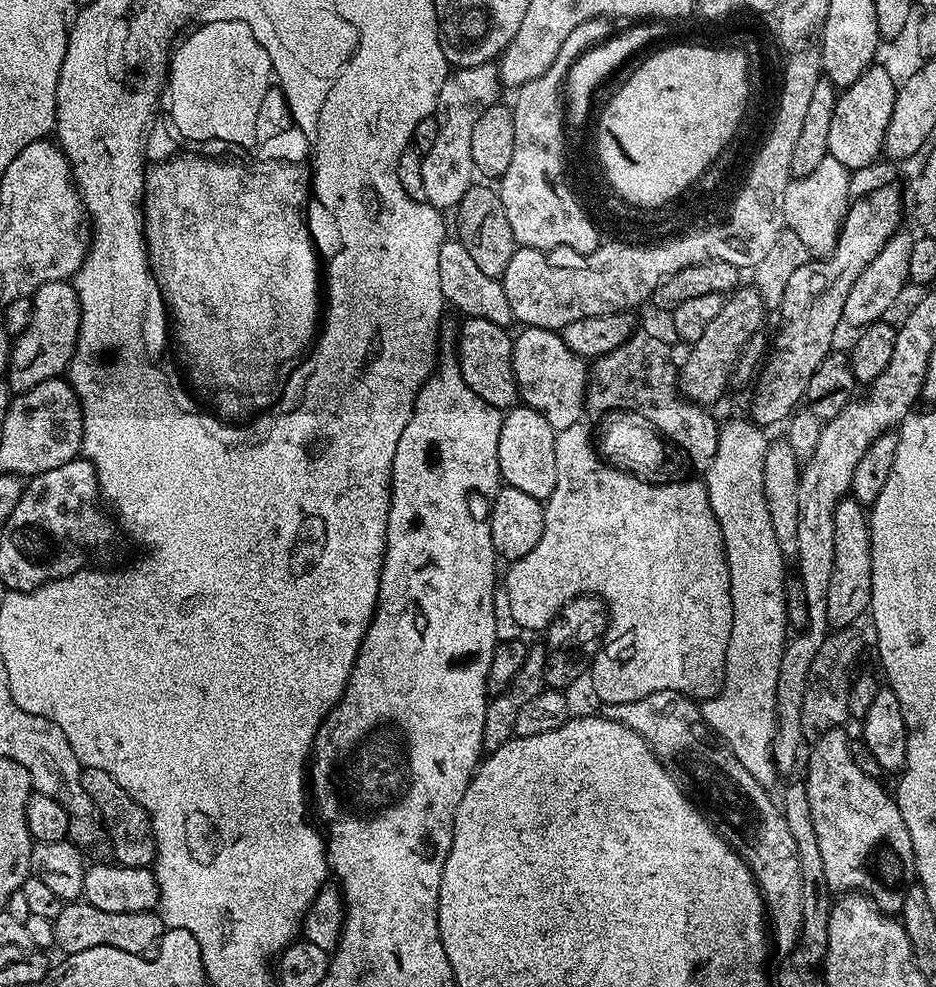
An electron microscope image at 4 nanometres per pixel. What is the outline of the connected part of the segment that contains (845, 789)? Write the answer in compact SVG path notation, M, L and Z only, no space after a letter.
M837 726L814 741L808 756L808 777L802 780L810 798L826 882L833 893L848 894L855 890L871 898L884 912L898 914L904 889L913 883L916 871L910 830L902 822L895 799L884 793L881 781L858 770L850 754L850 736L844 730Z

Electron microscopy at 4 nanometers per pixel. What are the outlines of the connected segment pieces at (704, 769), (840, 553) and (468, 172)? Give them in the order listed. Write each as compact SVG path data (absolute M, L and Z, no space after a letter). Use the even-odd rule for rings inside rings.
M658 690L654 694L646 694L646 698L635 700L634 702L622 702L621 704L605 704L602 708L603 715L607 716L609 720L614 722L622 722L622 726L626 726L630 730L634 730L639 734L644 741L647 742L648 748L658 757L661 766L676 779L676 783L685 790L697 792L700 796L705 796L708 799L708 804L712 807L712 812L707 813L708 823L715 828L716 833L726 841L727 844L733 848L744 859L746 866L752 872L753 878L756 880L757 886L760 887L760 896L764 899L764 907L766 909L767 919L770 921L770 940L776 943L776 948L781 952L781 957L787 958L788 955L796 949L796 943L800 937L802 930L802 874L798 866L798 845L795 844L794 838L790 835L790 826L786 826L786 818L783 811L771 800L769 789L763 788L760 783L754 778L754 774L750 774L750 770L746 770L746 766L742 766L742 762L738 762L738 758L734 758L734 754L729 748L721 742L716 733L708 727L704 720L704 716L700 712L700 704L691 696L683 696L680 692L674 690Z
M853 498L840 501L834 514L834 575L826 594L826 618L836 630L844 630L869 611L872 603L872 539L868 529L869 513Z
M495 63L449 71L446 82L442 82L434 113L438 122L438 138L434 146L430 146L430 150L422 156L422 179L427 203L441 210L455 209L462 202L466 190L472 188L476 172L474 158L470 155L474 125L487 108L498 103L500 92L500 69Z

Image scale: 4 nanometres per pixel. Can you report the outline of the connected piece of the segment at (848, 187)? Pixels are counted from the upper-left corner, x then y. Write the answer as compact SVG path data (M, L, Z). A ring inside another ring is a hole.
M829 155L822 158L822 163L810 174L788 181L784 223L787 231L802 238L809 253L827 254L836 249L836 239L840 237L840 230L844 227L844 215L848 212L850 197L853 195L852 180L848 176L851 176L850 170L842 166L838 158Z

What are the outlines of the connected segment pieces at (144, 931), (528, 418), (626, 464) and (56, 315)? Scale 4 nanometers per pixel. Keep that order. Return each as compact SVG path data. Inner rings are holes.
M83 902L65 903L63 910L58 914L58 918L52 921L52 928L54 945L57 949L61 948L61 953L71 954L82 950L94 950L94 946L110 946L114 950L126 950L135 956L151 953L159 945L160 937L166 931L164 921L155 911L118 914L114 910L100 910L98 906L90 906Z
M527 406L507 409L503 413L503 418L502 430L496 434L496 459L501 481L507 487L530 494L530 498L538 498L541 502L547 502L550 494L554 494L554 482L558 482L558 465L554 462L557 429L552 428L550 422L546 422L546 418L538 414L538 410Z
M617 410L607 413L598 428L598 456L604 463L616 468L620 472L631 472L640 477L647 484L675 484L681 480L689 479L690 461L688 456L672 440L668 440L656 429L654 422L649 422L645 416L637 412Z
M55 280L38 286L32 296L30 326L12 340L12 353L8 359L6 383L13 393L19 394L46 382L63 377L72 355L76 352L80 329L80 303L75 287L69 281Z

